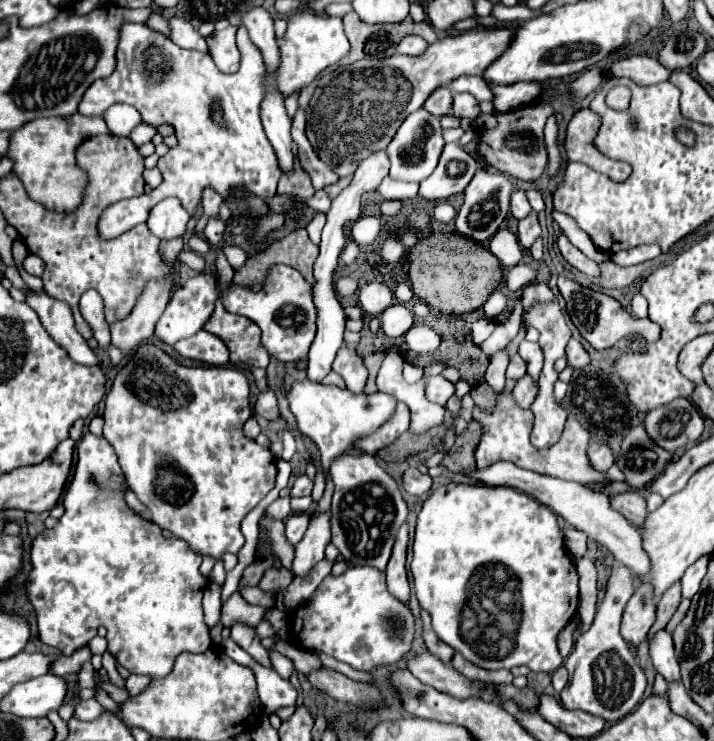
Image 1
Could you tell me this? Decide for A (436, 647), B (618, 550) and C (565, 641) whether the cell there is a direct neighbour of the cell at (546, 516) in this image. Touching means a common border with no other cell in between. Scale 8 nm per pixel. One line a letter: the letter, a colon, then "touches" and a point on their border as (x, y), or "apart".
A: touches (435, 631)
B: touches (531, 497)
C: touches (559, 634)

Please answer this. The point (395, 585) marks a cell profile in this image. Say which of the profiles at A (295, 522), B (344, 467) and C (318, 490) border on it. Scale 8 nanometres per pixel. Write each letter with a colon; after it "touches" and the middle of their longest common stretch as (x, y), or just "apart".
A: apart
B: touches (392, 547)
C: apart

